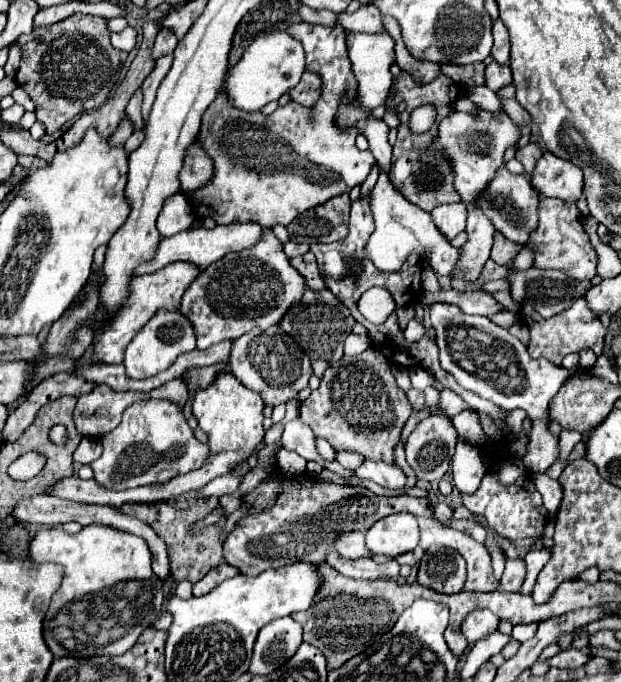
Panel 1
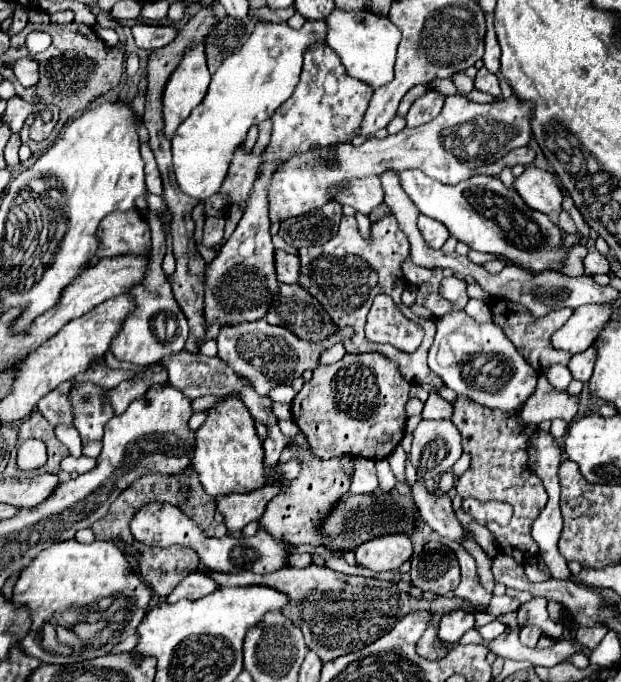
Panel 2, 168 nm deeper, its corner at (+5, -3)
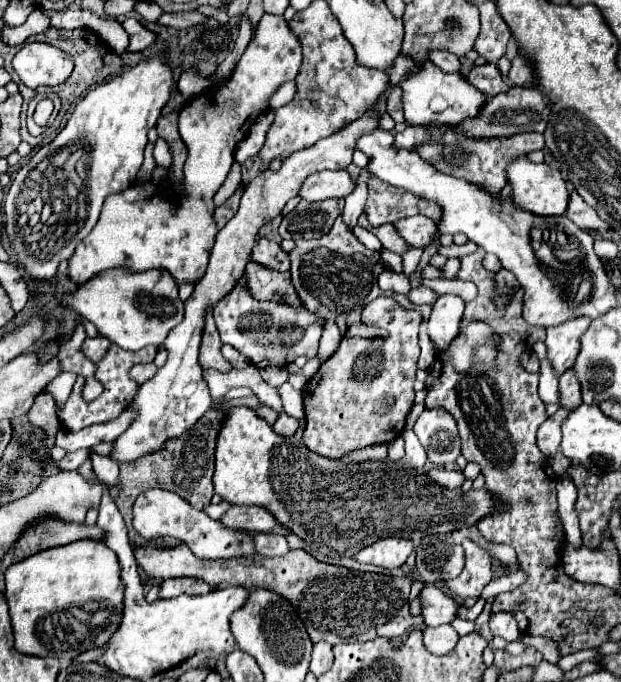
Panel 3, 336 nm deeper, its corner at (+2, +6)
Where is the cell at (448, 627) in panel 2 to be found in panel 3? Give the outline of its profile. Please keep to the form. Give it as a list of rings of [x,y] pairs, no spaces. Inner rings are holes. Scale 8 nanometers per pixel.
[[[423,585],[417,597],[421,599],[421,617],[425,625],[439,627],[443,623],[451,623],[457,617],[457,601],[435,585]]]

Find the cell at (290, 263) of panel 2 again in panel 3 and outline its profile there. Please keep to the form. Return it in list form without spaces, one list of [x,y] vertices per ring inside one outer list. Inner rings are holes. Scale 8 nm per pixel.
[[[257,239],[251,259],[263,267],[275,269],[275,271],[289,271],[289,255],[281,251],[279,243],[271,239]]]

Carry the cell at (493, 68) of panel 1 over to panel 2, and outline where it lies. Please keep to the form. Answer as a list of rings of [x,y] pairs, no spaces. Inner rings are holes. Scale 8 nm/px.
[[[480,68],[476,78],[474,78],[474,86],[482,92],[488,92],[488,94],[494,94],[494,96],[500,96],[500,80],[496,74],[488,72],[486,68]]]

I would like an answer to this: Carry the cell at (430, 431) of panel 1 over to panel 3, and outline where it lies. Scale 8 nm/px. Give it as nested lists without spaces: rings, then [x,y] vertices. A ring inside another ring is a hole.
[[[425,409],[419,415],[413,431],[427,449],[431,463],[453,463],[461,455],[461,439],[457,435],[455,419],[445,409]]]

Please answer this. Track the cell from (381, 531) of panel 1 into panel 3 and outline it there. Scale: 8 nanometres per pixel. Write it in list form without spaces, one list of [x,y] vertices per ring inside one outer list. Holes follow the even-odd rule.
[[[389,537],[361,549],[355,555],[355,559],[359,563],[371,563],[385,569],[395,569],[395,567],[401,567],[411,553],[413,553],[413,541]]]

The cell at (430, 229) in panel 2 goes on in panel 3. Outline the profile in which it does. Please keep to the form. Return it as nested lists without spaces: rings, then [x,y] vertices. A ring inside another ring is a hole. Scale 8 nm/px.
[[[413,215],[413,217],[405,217],[399,219],[397,223],[393,223],[395,231],[399,237],[403,237],[405,243],[409,243],[411,247],[427,247],[431,245],[431,237],[437,231],[437,223],[431,221],[429,217],[423,215]]]

